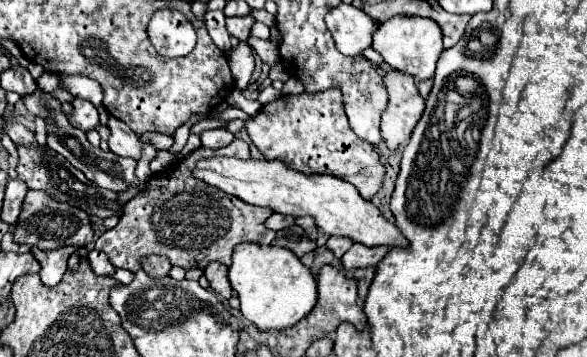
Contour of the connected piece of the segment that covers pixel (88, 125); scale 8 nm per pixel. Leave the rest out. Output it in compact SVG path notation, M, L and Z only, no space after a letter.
M74 99L72 105L74 105L74 115L68 117L68 119L70 119L70 123L74 127L84 129L84 131L94 131L100 125L98 111L96 111L96 107L92 103L82 101L82 99Z

